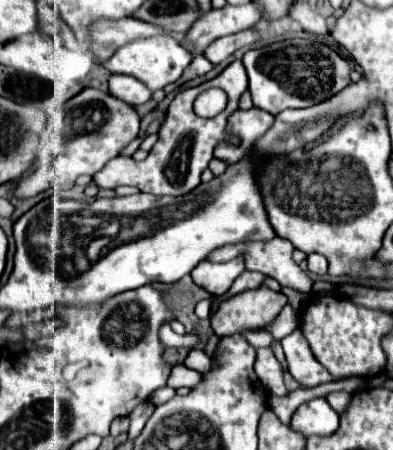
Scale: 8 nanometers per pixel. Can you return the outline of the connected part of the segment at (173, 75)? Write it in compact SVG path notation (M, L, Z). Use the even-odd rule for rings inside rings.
M149 36L149 38L139 38L133 40L129 44L125 44L123 48L117 48L117 52L103 62L103 66L111 72L111 74L127 74L133 76L137 80L141 80L151 92L165 88L167 84L179 80L179 76L183 74L183 70L187 68L187 64L191 62L191 54L171 36Z

